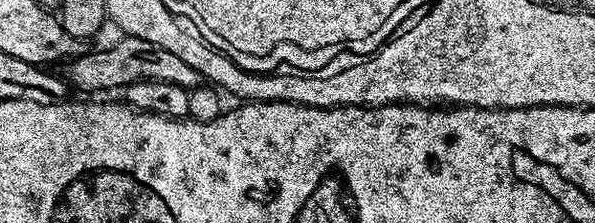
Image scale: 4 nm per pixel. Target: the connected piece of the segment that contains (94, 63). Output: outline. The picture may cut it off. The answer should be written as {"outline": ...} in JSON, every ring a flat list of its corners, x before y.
{"outline":[[126,34,118,37,112,48,103,48,100,52,88,50,82,56,66,61,65,79,72,89,80,88,83,94,103,94,110,88,122,90,131,84,141,84,145,80,152,80,158,84,176,84,182,88,192,90,201,84,201,77,189,62,181,62,177,54,156,46,153,42,145,42,145,38,137,38]]}

